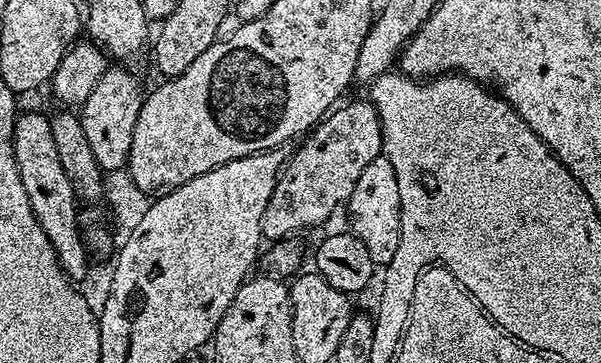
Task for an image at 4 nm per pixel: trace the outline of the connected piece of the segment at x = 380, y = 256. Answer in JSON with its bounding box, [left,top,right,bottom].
[346,153,401,267]

